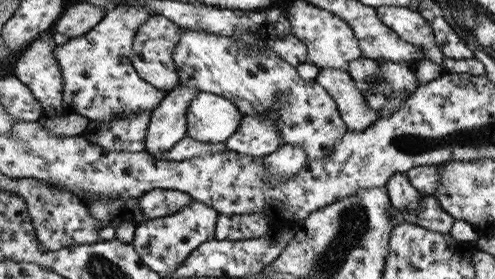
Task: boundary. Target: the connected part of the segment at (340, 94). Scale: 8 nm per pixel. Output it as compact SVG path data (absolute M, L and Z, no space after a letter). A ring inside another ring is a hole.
M322 68L315 81L335 98L348 131L364 130L379 119L380 113L366 103L364 91L358 88L348 71Z

